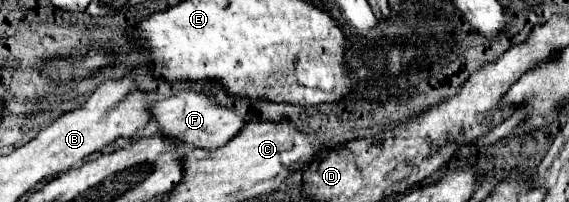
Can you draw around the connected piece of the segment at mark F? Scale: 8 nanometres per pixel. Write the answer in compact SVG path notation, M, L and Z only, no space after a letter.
M179 91L163 101L155 101L153 117L159 121L159 133L181 137L185 143L205 149L217 149L229 143L247 123L233 107L217 103L217 99L205 91Z

